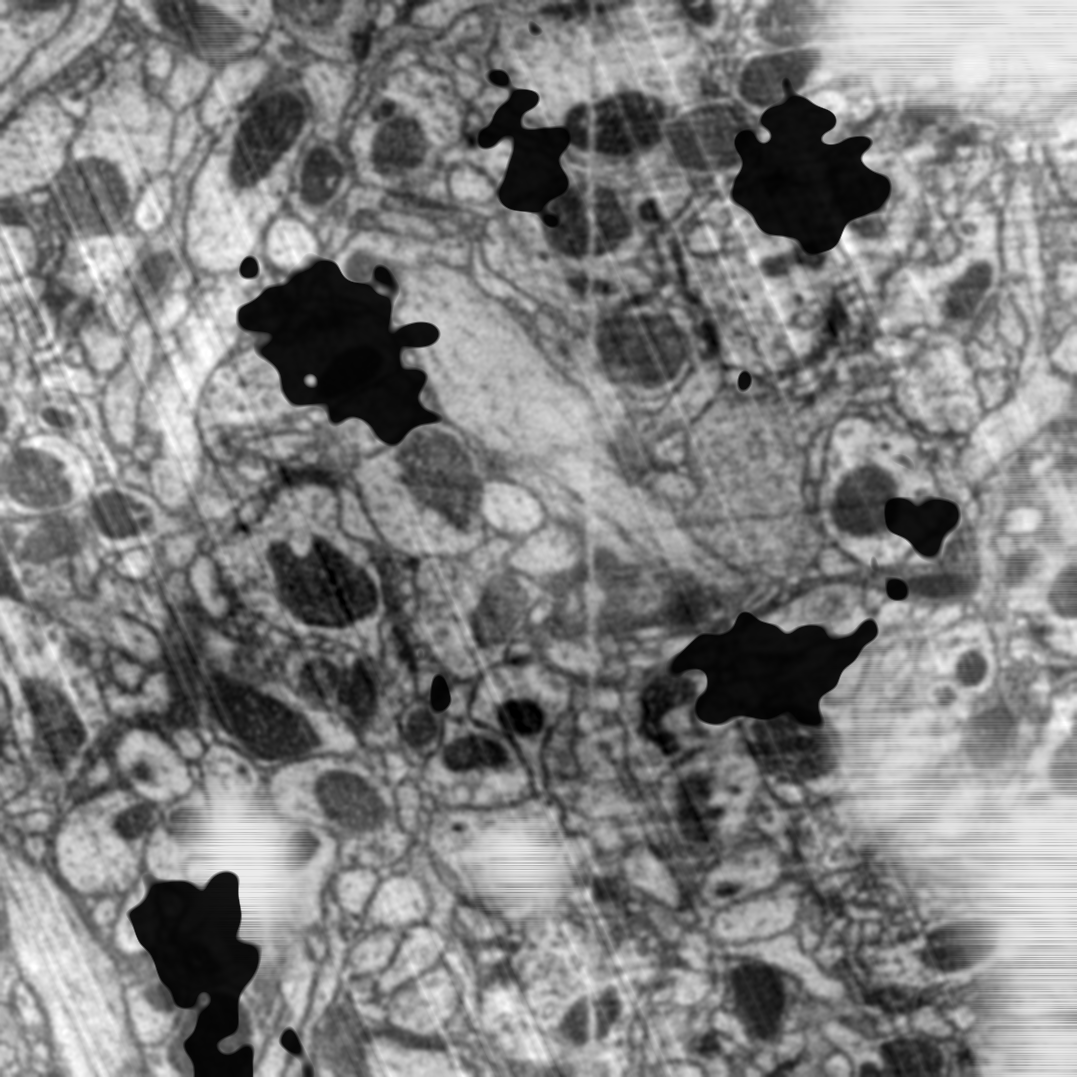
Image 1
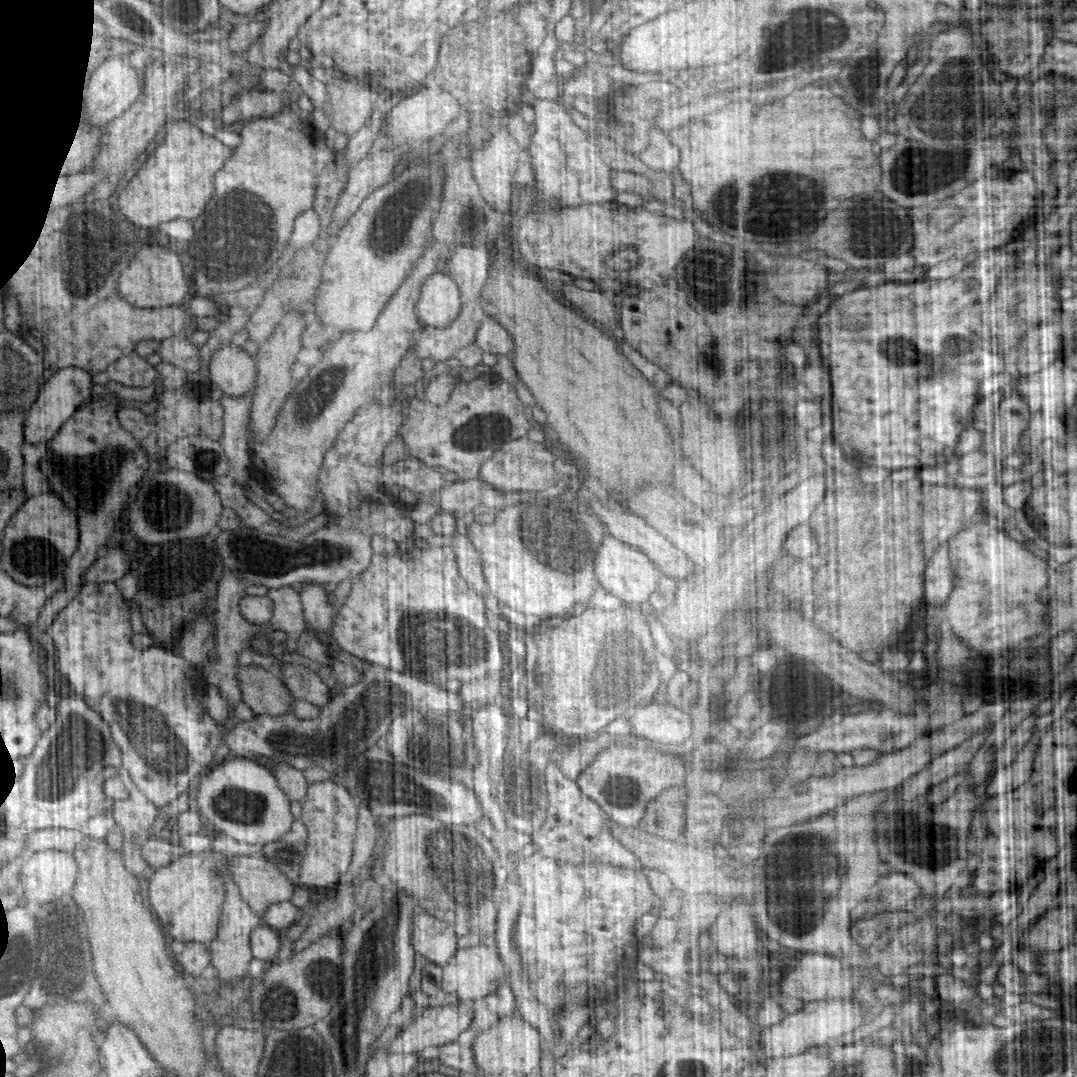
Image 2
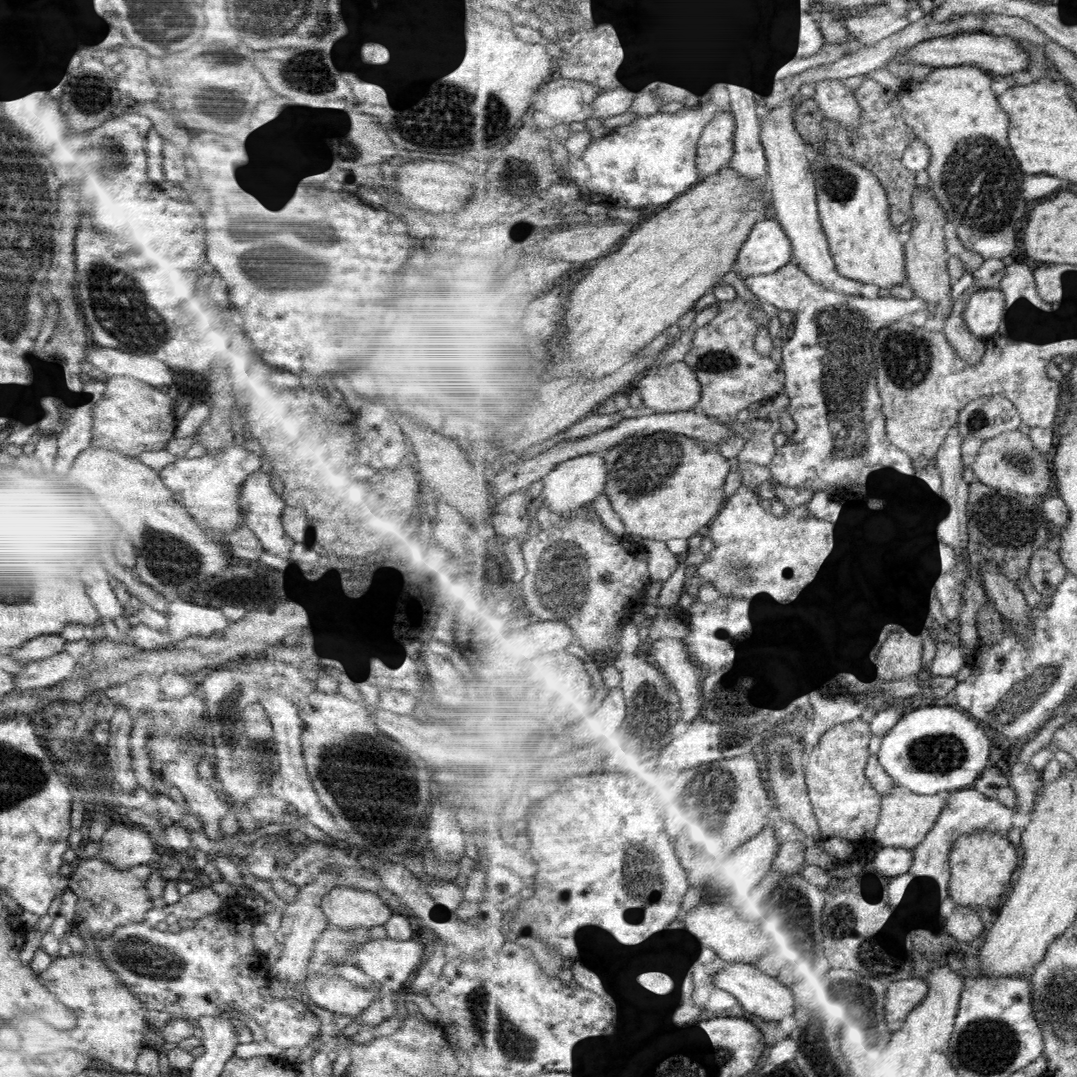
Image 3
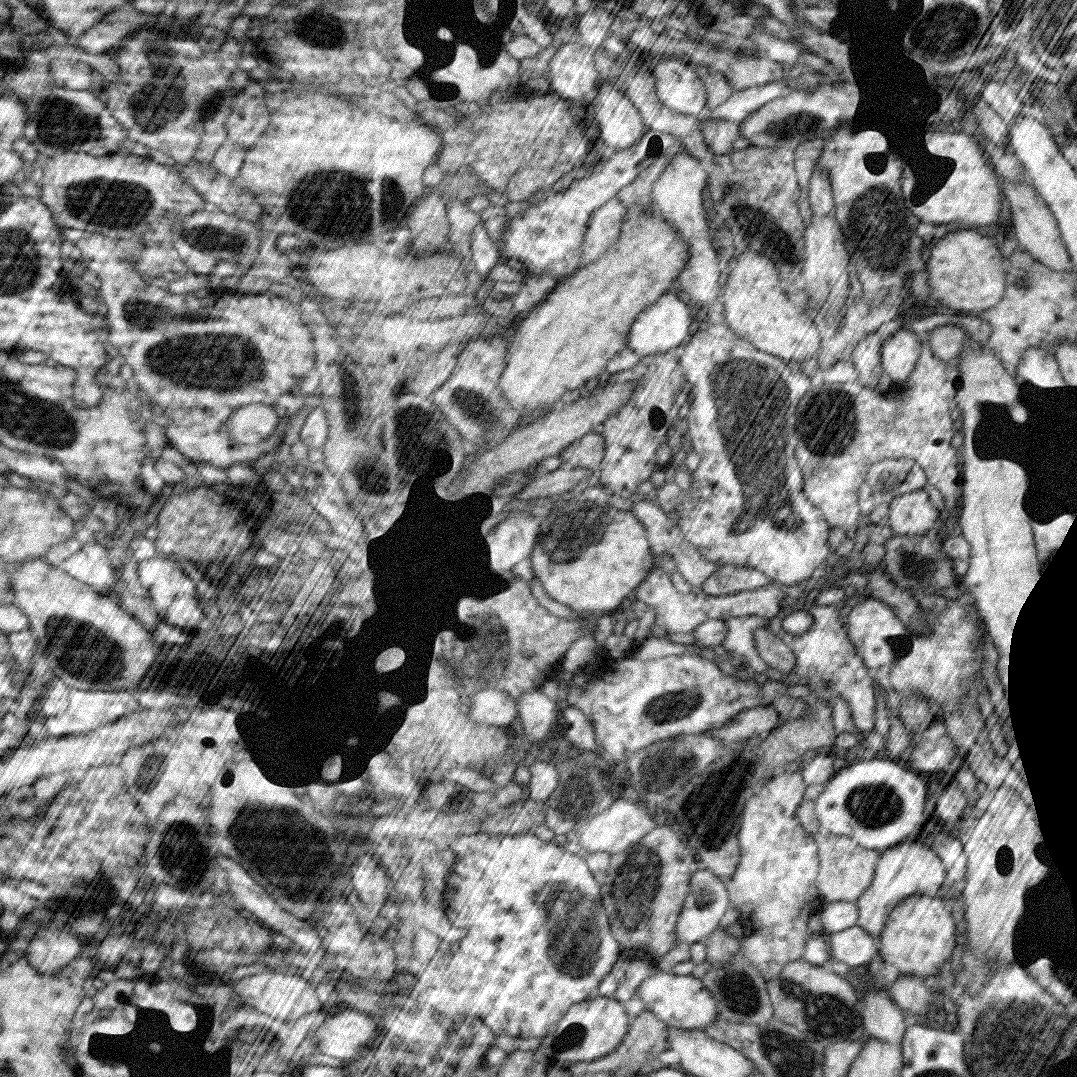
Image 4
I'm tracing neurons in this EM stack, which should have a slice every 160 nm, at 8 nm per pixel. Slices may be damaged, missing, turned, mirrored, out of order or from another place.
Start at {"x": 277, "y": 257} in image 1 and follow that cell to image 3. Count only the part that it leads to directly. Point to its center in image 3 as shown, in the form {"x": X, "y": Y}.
{"x": 770, "y": 250}

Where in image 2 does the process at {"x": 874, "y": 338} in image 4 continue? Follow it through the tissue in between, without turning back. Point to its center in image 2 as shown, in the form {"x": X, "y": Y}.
{"x": 233, "y": 440}

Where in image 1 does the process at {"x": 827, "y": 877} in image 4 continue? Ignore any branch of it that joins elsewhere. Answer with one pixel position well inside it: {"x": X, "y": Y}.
{"x": 164, "y": 854}

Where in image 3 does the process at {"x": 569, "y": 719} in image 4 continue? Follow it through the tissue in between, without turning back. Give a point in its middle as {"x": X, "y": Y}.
{"x": 670, "y": 655}

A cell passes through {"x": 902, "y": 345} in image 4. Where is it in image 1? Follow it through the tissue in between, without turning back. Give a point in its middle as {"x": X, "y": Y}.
{"x": 103, "y": 348}

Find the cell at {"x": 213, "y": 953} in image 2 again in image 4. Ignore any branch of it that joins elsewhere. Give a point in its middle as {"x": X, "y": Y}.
{"x": 908, "y": 870}

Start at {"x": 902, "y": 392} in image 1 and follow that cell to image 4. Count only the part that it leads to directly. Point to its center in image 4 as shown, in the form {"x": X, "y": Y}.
{"x": 21, "y": 526}

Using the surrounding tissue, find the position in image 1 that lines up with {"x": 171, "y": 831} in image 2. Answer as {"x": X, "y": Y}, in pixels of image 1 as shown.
{"x": 71, "y": 796}

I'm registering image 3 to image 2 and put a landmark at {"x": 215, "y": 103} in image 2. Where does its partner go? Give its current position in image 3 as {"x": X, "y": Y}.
{"x": 1013, "y": 59}

